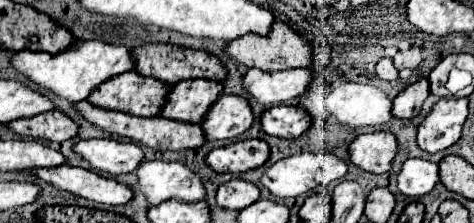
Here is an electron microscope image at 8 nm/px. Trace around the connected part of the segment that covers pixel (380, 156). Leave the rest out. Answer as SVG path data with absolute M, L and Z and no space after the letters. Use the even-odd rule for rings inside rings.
M389 132L359 134L347 148L349 160L365 172L383 174L391 168L397 152L397 140Z

